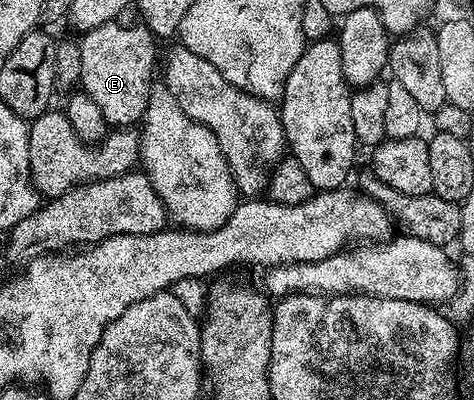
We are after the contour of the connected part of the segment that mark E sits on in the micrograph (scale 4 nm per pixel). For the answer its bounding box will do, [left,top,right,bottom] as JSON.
[80,22,157,129]

